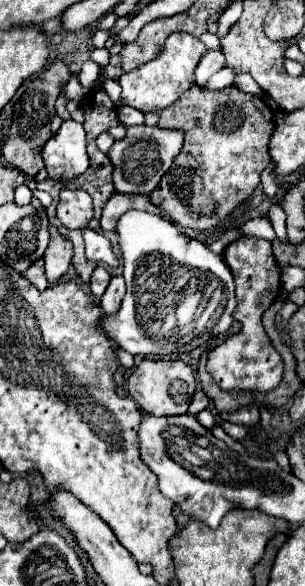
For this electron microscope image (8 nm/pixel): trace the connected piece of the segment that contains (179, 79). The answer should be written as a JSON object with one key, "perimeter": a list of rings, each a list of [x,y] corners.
{"perimeter":[[[173,33],[167,39],[163,51],[153,61],[145,63],[129,73],[123,73],[119,77],[119,85],[123,87],[121,103],[135,107],[143,113],[147,113],[147,111],[159,113],[159,111],[171,107],[187,89],[193,87],[195,67],[207,51],[209,51],[207,45],[199,37],[193,37],[189,33]]]}

